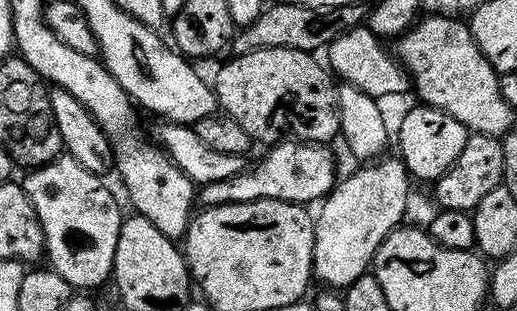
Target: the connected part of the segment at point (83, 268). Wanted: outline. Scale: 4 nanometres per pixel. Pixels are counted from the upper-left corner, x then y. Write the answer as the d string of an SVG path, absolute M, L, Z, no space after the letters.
M59 156L47 166L40 166L29 171L26 179L20 184L32 200L32 208L40 220L40 228L44 232L46 253L44 255L49 269L55 270L72 288L82 292L93 291L93 286L102 286L111 281L116 260L116 244L120 240L120 228L124 211L118 207L114 194L105 186L103 179L97 174L88 172L76 160L69 156Z

